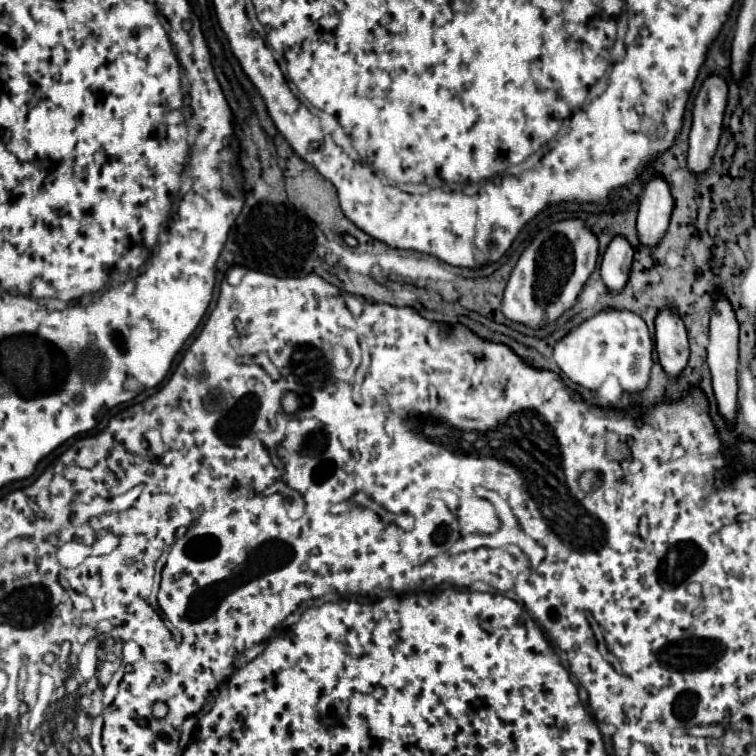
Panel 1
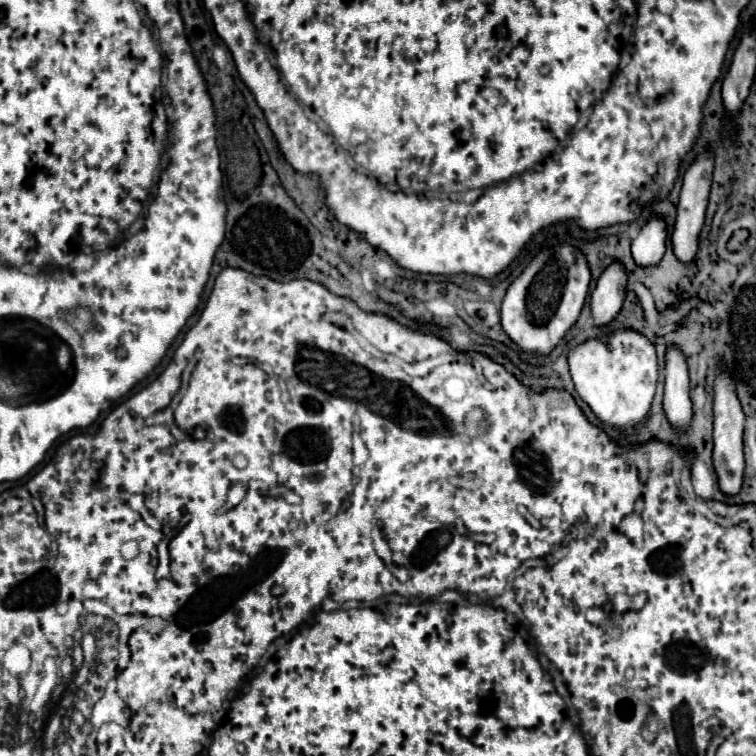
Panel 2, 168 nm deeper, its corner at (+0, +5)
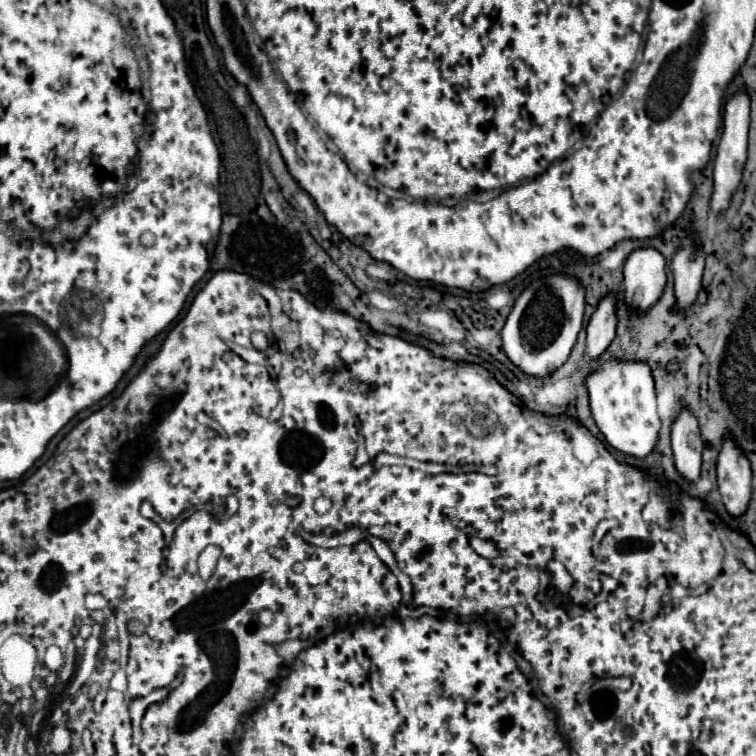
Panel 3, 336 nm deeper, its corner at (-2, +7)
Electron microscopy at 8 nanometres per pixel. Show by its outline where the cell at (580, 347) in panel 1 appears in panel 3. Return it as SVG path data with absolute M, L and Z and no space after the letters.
M612 360L612 366L608 370L592 372L586 380L586 386L590 392L590 408L594 420L606 442L626 456L646 458L656 448L660 432L654 380L648 364Z

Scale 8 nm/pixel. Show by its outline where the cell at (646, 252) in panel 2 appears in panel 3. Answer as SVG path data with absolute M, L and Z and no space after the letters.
M642 248L628 256L624 264L624 302L628 310L650 310L666 286L666 260L654 248Z

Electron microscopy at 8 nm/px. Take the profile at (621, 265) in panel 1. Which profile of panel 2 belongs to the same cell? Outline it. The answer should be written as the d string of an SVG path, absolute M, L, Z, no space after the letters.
M614 260L602 272L596 284L596 290L592 292L592 298L590 298L592 316L594 316L596 326L608 324L618 314L626 298L626 284L628 284L628 274L626 274L624 264Z

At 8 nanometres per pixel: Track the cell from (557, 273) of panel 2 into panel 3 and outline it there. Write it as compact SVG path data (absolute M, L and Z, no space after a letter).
M550 276L530 284L516 300L504 328L502 342L510 362L524 374L534 378L550 376L570 356L582 330L584 316L584 288L570 276Z

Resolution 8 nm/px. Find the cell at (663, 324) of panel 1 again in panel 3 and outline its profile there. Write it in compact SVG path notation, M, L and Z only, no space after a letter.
M682 410L672 426L672 452L674 466L686 482L694 482L700 476L702 448L704 442L700 438L696 418L688 410Z

